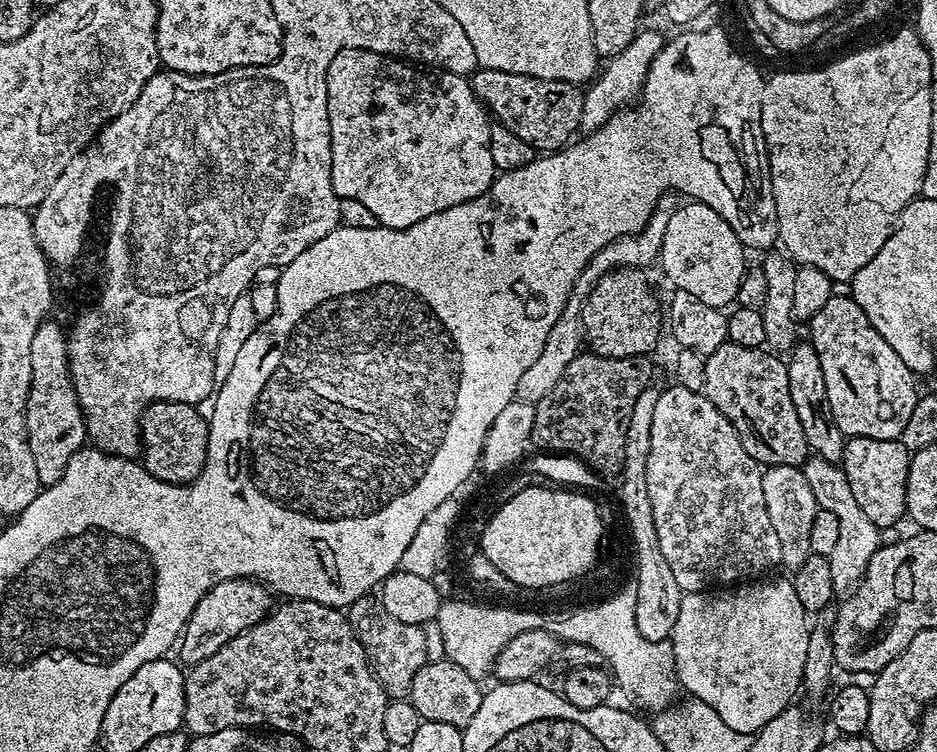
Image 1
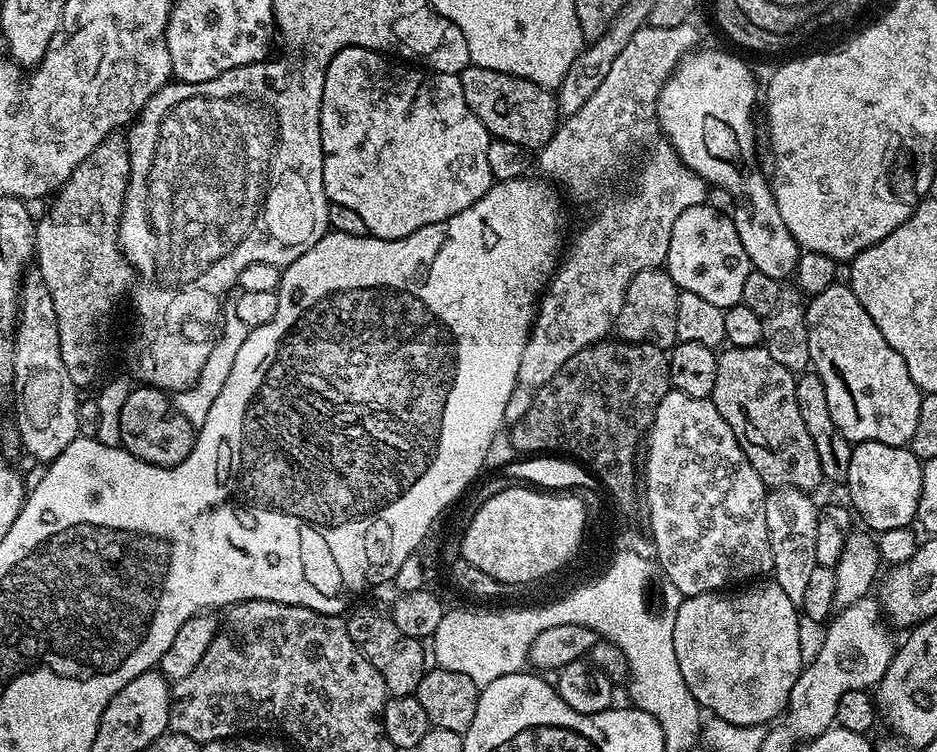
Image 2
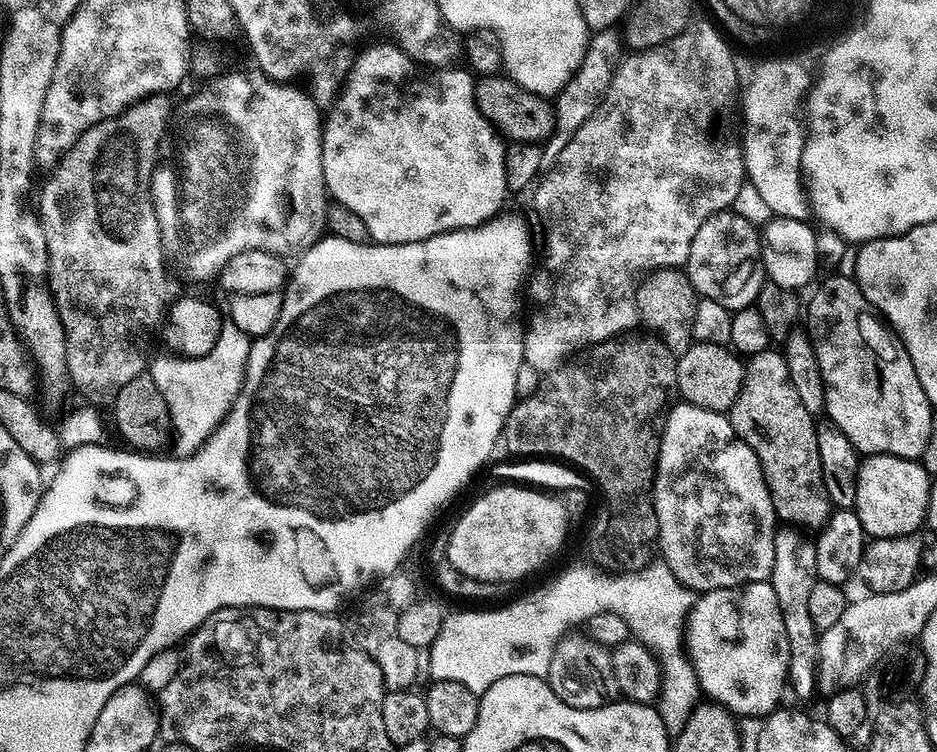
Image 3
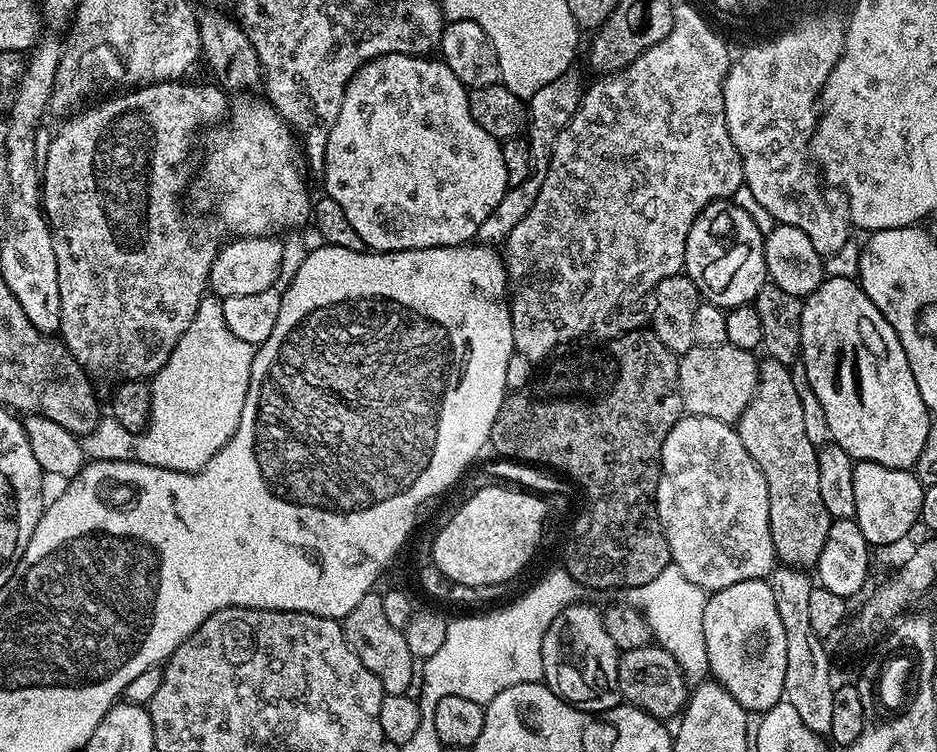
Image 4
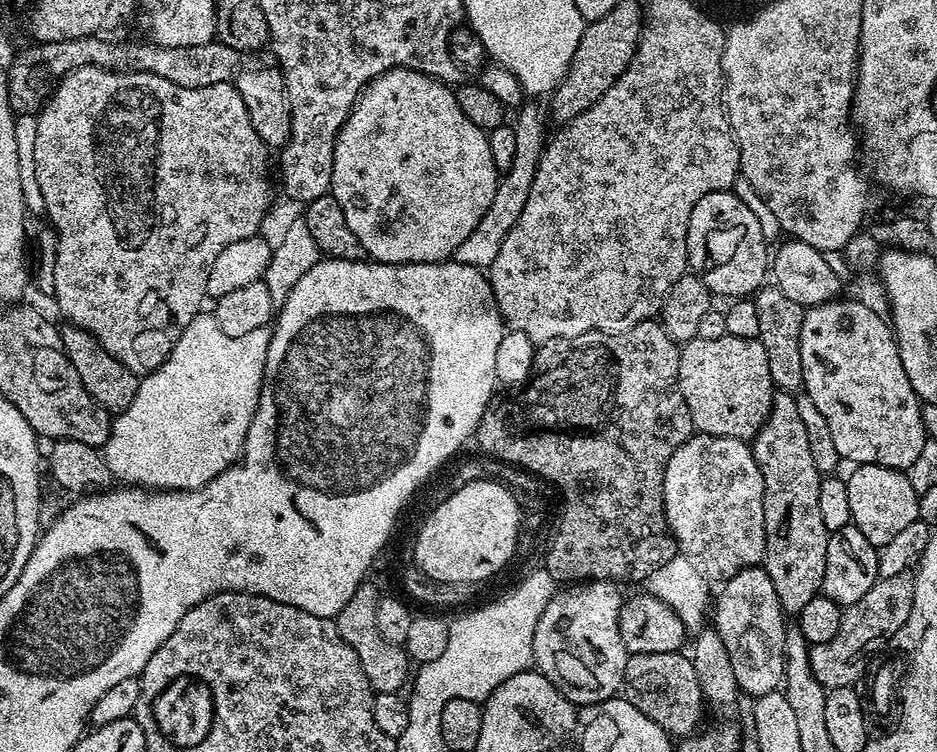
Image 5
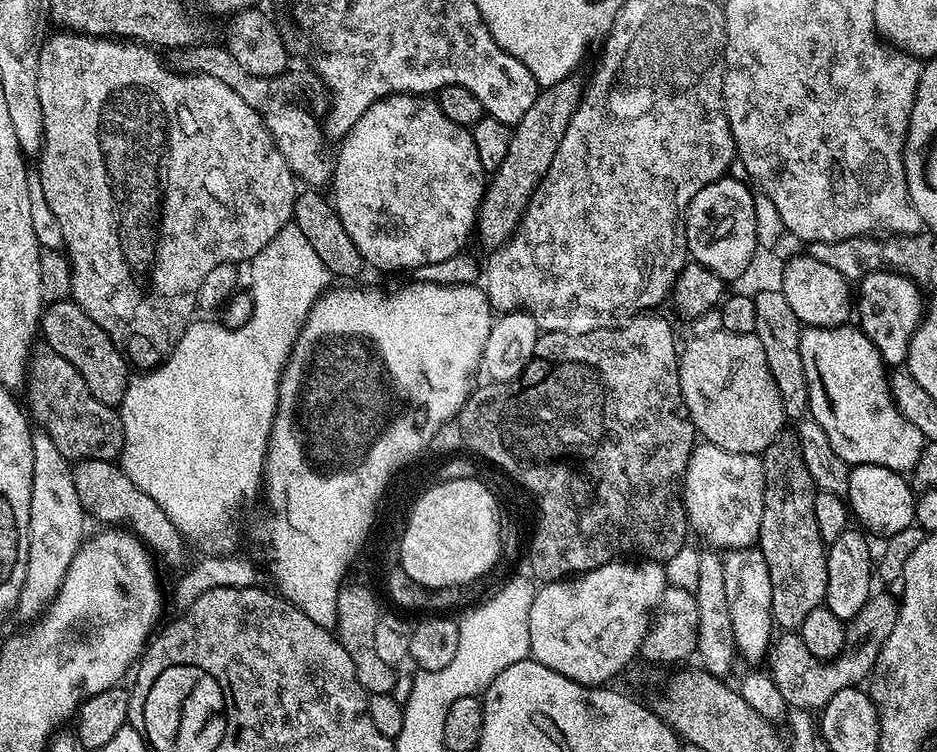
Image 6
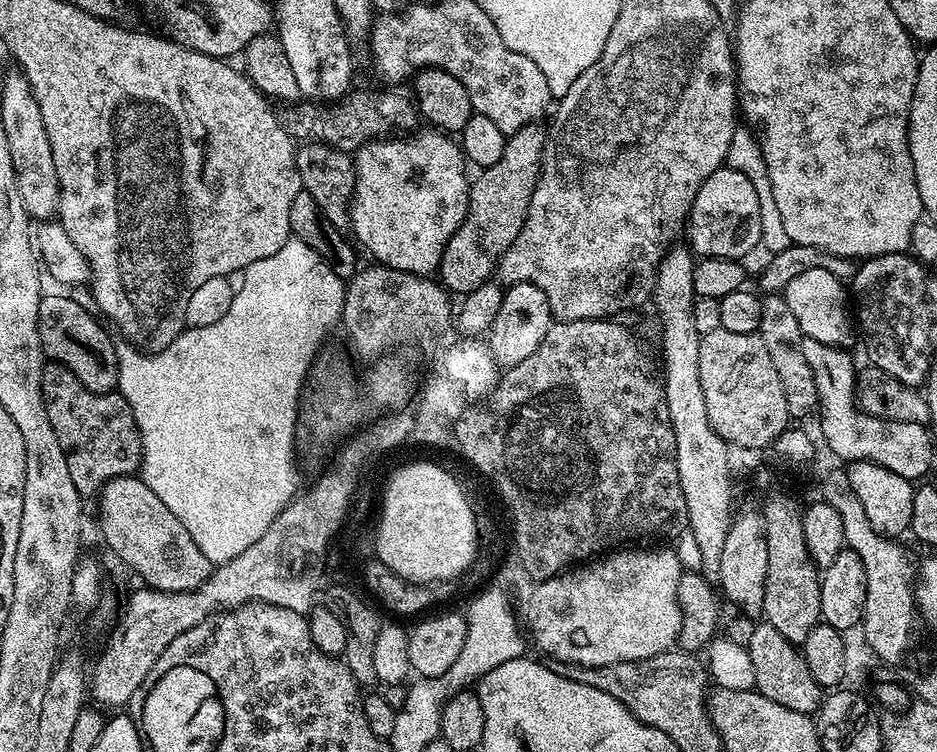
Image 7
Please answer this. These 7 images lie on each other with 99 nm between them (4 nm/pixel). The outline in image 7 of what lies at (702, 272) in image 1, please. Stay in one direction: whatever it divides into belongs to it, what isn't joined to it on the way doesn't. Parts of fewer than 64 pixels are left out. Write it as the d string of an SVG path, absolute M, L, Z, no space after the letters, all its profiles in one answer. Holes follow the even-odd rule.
M727 166L714 170L698 190L686 221L687 243L697 257L713 256L740 260L760 242L762 222L758 218L758 194L746 174Z

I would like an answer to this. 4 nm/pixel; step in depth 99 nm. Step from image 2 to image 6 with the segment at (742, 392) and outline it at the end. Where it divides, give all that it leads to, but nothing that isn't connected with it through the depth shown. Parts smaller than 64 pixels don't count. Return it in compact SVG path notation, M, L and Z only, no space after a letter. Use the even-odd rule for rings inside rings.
M781 438L762 453L764 462L764 509L758 547L770 566L772 618L780 630L799 630L806 614L821 607L826 594L828 550L814 519L816 483L802 462L799 443Z

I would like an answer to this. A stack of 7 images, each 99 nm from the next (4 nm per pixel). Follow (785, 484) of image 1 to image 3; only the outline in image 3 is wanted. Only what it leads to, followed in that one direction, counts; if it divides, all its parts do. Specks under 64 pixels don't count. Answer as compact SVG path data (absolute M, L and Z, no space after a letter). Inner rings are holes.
M780 526L774 538L774 570L770 583L778 594L778 610L782 610L782 622L786 622L786 638L790 642L788 679L794 685L816 681L816 661L820 658L820 642L814 622L810 622L810 589L818 579L816 574L816 546L796 526Z

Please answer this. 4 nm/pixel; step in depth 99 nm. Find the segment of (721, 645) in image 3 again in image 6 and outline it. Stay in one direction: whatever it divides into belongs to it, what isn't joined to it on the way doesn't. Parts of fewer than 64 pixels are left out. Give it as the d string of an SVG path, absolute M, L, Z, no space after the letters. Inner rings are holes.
M753 546L751 548L734 548L731 549L724 556L724 573L726 574L726 598L730 605L730 623L734 626L734 642L736 643L736 650L741 661L749 660L752 663L752 666L756 666L756 664L765 659L768 654L769 648L772 646L772 642L774 639L774 621L772 618L772 591L770 590L770 566L766 566L766 558L763 554L760 553L759 547Z

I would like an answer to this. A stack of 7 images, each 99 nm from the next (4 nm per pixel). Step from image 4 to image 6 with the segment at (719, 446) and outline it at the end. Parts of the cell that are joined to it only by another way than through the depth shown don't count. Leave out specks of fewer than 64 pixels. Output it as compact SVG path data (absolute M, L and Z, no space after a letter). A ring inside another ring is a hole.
M707 442L697 443L684 471L682 495L691 531L705 536L713 549L751 548L759 541L764 509L764 462L760 456L734 454Z

